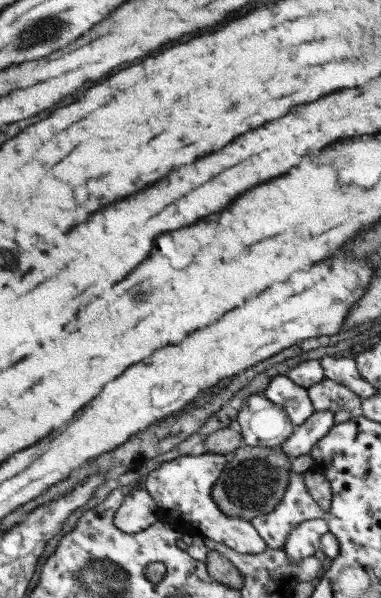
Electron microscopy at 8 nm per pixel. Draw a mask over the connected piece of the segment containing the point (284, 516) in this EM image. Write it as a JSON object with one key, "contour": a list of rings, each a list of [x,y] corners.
{"contour":[[[290,471],[290,477],[287,493],[278,507],[265,517],[251,520],[270,548],[285,549],[287,537],[300,523],[329,515],[309,493],[304,474]]]}

